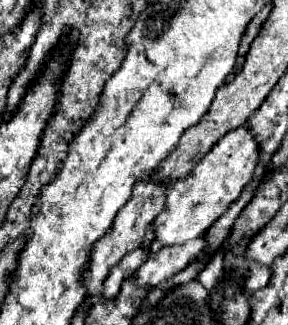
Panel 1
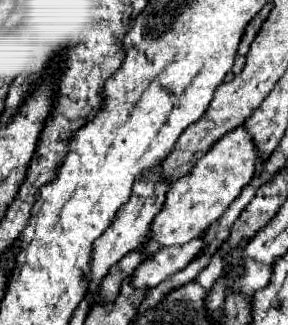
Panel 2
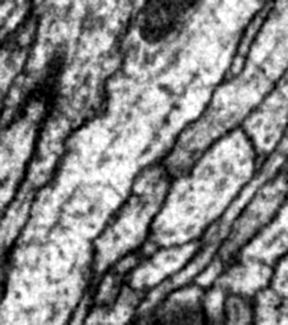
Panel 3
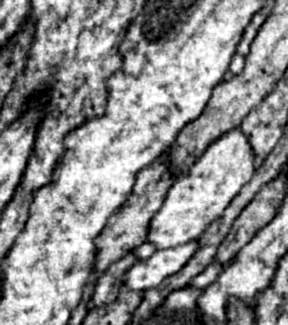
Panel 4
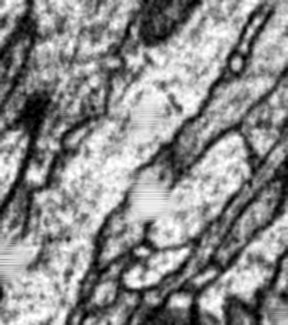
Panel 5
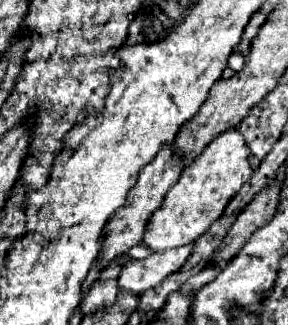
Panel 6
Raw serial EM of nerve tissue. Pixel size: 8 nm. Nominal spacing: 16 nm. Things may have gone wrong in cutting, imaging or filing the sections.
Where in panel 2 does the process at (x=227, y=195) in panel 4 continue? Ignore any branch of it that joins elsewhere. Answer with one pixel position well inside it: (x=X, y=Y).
(x=195, y=201)

